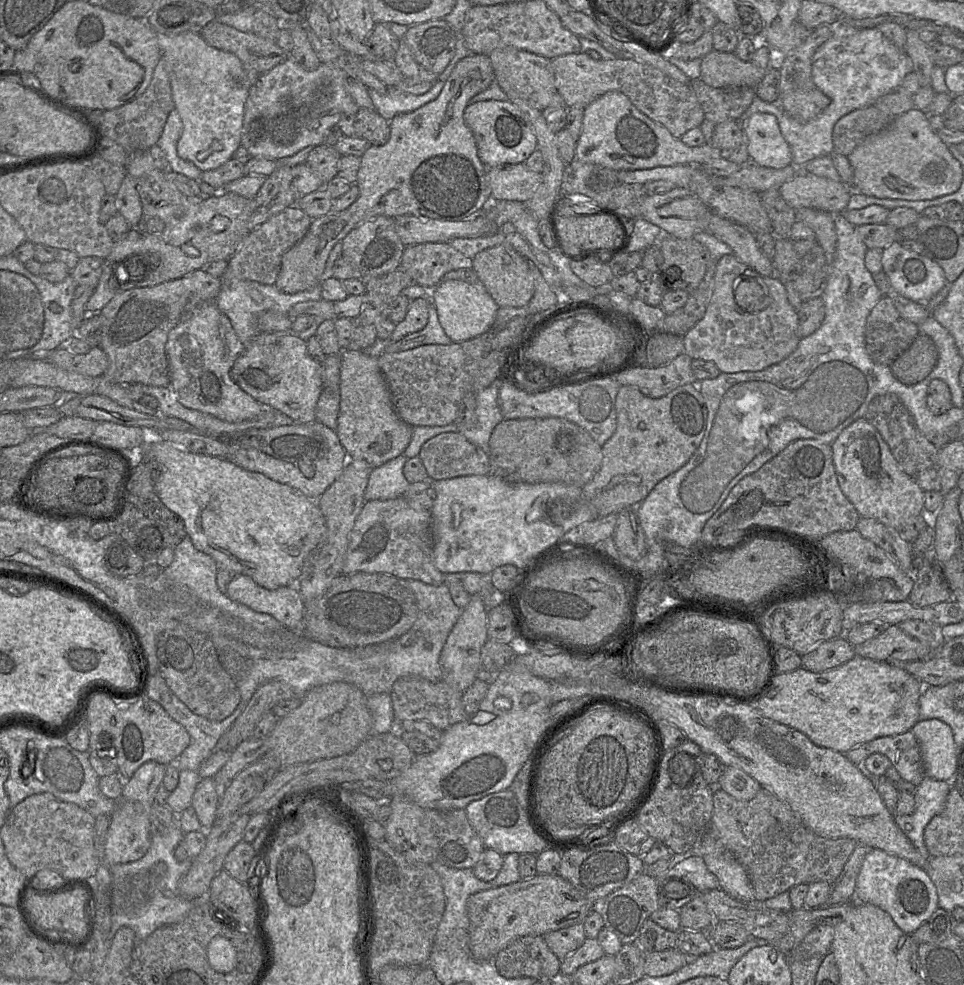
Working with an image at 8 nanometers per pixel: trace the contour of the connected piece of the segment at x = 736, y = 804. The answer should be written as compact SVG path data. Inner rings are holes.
M761 788L749 801L737 800L720 789L714 791L713 803L710 832L743 866L751 881L756 901L768 900L800 884L827 882L833 885L857 846L856 841L851 838L824 838L817 835L803 823L787 803L766 788Z

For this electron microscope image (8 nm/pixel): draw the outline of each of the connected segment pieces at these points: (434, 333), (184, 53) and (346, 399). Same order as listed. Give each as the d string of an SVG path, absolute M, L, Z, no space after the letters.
M431 302L429 308L429 319L424 329L407 335L400 341L393 343L390 341L387 342L385 353L399 353L424 345L449 345L451 343L451 339L446 335L444 329L440 325L436 307L434 303Z
M157 34L157 41L169 74L174 110L177 110L183 123L177 154L202 172L216 169L233 158L241 145L249 90L246 70L237 56L208 45L200 34Z
M363 351L341 352L340 410L335 432L349 460L365 461L372 469L403 454L408 447L413 427L396 413L378 357Z

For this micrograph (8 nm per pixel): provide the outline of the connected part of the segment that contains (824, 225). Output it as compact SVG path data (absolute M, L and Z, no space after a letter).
M813 208L796 210L796 219L805 223L815 233L817 243L823 248L827 265L832 263L837 248L833 218L834 214Z

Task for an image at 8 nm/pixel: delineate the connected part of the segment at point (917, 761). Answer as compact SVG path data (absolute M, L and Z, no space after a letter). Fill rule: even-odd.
M912 730L865 742L849 750L845 756L853 764L861 766L864 760L874 753L886 756L900 777L916 787L925 777L920 745Z

